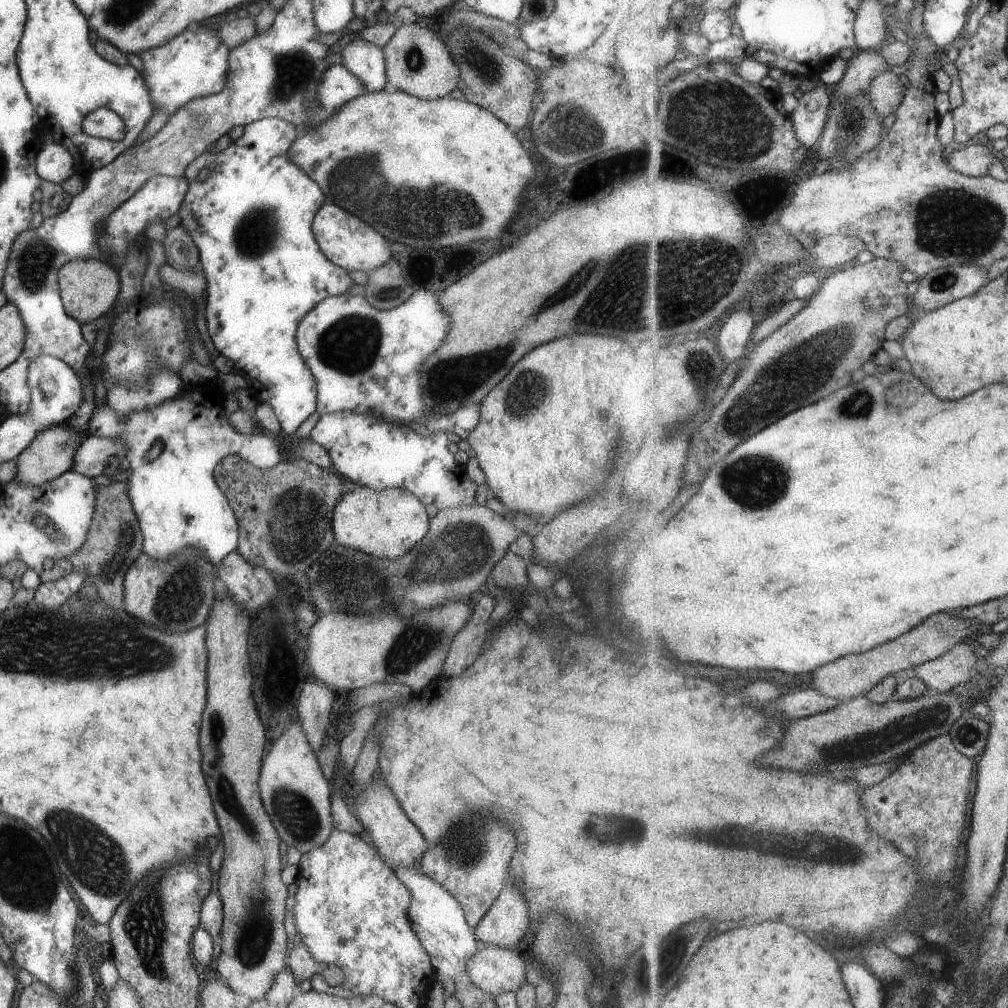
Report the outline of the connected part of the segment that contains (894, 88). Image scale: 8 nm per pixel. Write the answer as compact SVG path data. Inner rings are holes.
M891 71L880 74L871 83L868 91L869 99L872 100L873 106L881 118L887 116L887 114L894 114L901 106L906 95L906 87L899 80L899 75Z

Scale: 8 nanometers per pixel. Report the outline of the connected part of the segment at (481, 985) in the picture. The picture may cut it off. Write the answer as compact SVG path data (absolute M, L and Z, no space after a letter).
M478 945L473 956L466 962L468 979L482 991L496 996L512 992L525 983L525 967L529 962L523 960L515 951L499 947Z

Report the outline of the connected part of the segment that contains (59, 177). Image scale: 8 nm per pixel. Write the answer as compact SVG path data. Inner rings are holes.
M58 142L38 144L35 155L36 173L40 179L59 184L73 174L77 167L72 156Z

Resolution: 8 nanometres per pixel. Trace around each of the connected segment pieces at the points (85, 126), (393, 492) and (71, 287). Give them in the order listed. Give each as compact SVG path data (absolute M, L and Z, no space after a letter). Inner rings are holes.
M99 107L83 115L82 131L90 137L120 141L124 137L124 122L108 108Z
M357 486L335 503L331 528L338 545L378 559L395 560L425 536L429 519L425 506L408 490L393 487L377 491Z
M70 260L57 269L56 275L64 311L79 324L89 321L97 323L115 304L119 292L117 270L105 261Z

